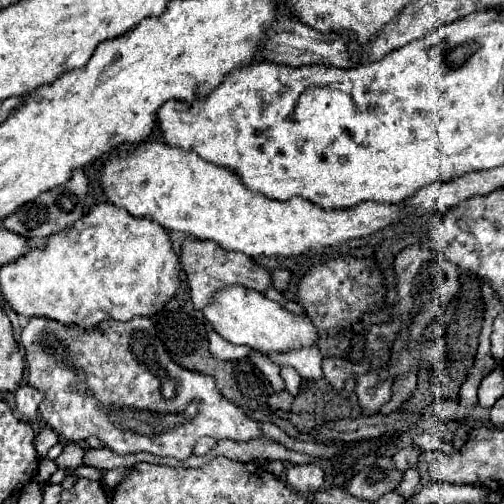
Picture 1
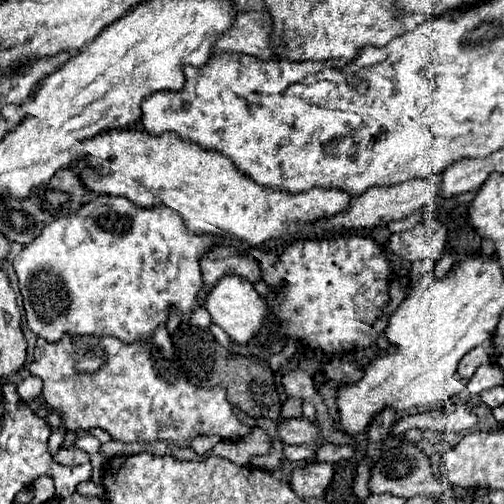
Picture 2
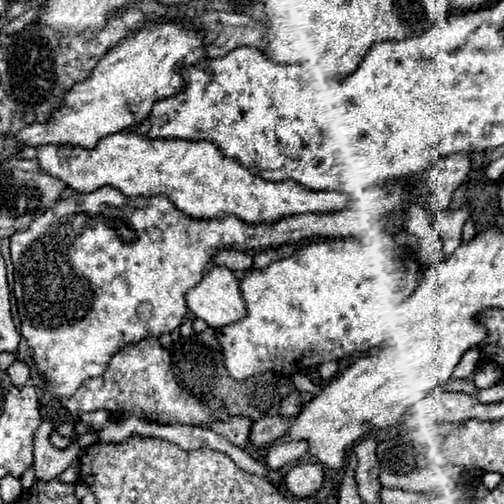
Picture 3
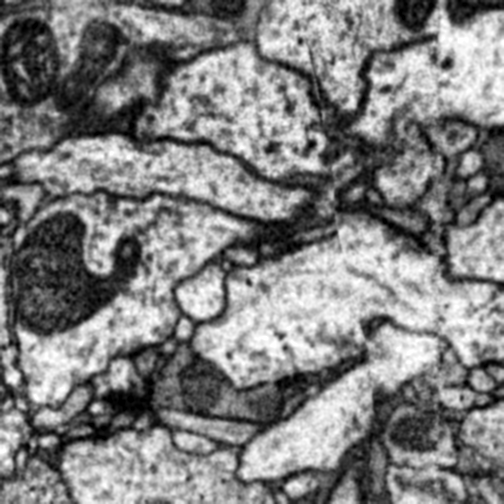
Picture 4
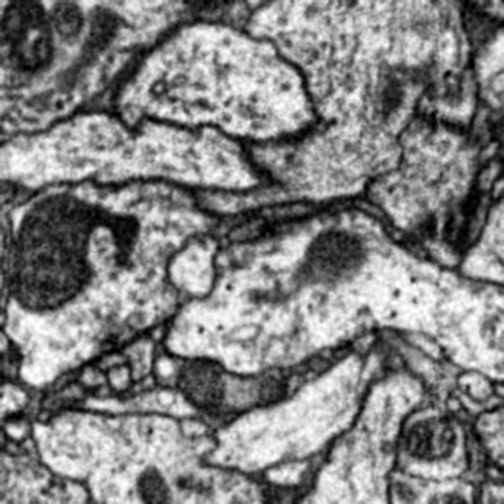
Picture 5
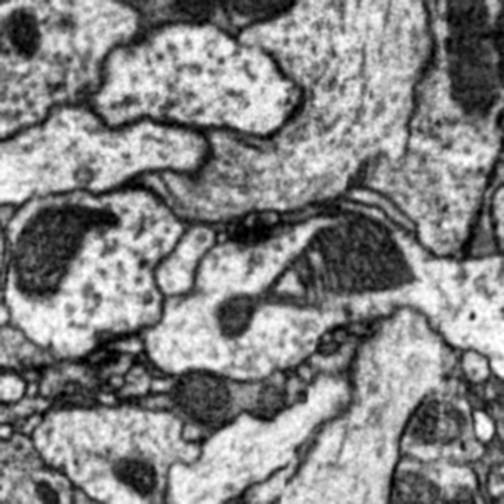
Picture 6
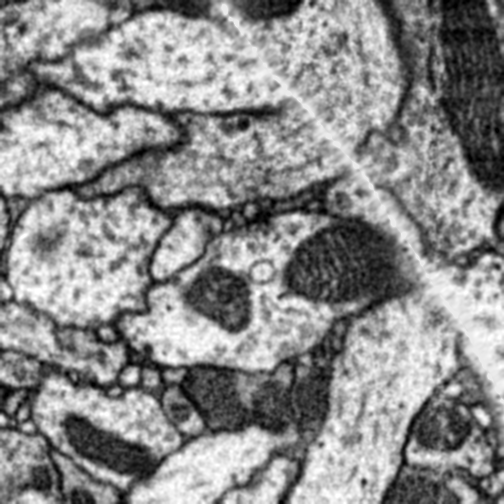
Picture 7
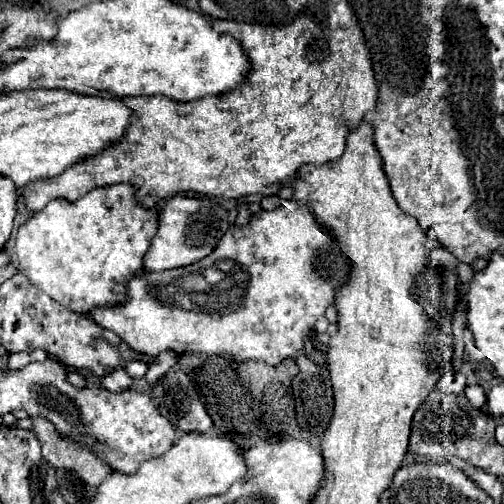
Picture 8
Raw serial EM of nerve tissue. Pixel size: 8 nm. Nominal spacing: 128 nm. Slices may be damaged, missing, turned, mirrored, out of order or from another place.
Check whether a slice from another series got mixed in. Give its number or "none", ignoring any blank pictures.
none

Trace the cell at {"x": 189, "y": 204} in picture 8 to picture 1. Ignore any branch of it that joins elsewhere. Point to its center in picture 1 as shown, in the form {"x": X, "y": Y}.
{"x": 242, "y": 317}

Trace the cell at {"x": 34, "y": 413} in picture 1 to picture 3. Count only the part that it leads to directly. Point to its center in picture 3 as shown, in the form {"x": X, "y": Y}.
{"x": 20, "y": 373}

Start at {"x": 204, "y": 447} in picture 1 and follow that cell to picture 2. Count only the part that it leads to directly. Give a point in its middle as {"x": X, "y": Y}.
{"x": 203, "y": 445}

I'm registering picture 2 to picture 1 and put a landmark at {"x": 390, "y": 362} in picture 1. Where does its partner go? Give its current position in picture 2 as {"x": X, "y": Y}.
{"x": 398, "y": 367}

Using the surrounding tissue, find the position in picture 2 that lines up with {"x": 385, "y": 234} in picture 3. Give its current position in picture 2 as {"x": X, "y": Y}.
{"x": 382, "y": 233}

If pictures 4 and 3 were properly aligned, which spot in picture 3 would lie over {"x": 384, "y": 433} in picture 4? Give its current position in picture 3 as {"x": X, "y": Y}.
{"x": 387, "y": 450}

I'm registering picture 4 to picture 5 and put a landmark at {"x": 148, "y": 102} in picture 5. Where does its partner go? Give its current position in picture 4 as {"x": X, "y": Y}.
{"x": 149, "y": 114}

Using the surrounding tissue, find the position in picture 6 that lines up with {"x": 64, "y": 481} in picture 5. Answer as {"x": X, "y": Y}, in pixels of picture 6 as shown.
{"x": 62, "y": 489}

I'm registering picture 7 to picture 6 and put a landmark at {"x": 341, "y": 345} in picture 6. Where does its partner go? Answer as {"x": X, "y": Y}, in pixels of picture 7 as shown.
{"x": 341, "y": 357}

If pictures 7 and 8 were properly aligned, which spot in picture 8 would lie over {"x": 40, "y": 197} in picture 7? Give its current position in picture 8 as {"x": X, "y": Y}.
{"x": 45, "y": 197}

